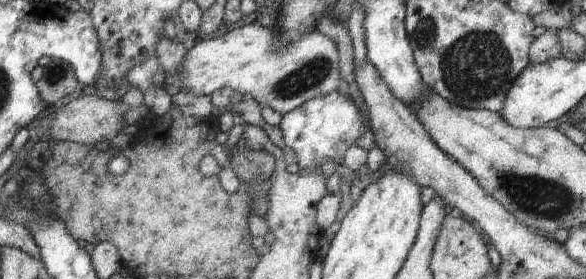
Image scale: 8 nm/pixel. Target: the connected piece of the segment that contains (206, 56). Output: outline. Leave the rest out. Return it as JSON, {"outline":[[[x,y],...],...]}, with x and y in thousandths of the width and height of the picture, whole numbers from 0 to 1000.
{"outline":[[[428,82],[401,100],[394,115],[328,143],[316,215],[305,237],[305,294],[309,294],[305,315],[311,330],[333,344],[358,344],[370,323],[394,315],[411,333],[418,355],[433,355],[445,384],[462,387],[483,416],[527,358],[575,330],[584,280],[578,219],[575,165],[544,108],[520,115],[510,143],[497,143],[493,158],[476,158],[476,108],[471,97],[452,100]]]}

